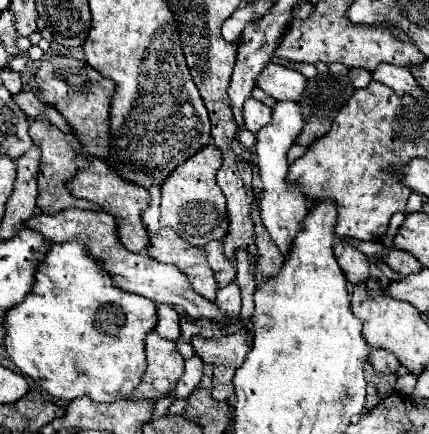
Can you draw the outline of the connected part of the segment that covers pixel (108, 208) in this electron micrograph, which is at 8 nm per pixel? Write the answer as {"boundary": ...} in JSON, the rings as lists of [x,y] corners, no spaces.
{"boundary":[[[92,159],[92,165],[88,169],[80,169],[76,173],[76,177],[70,179],[68,187],[74,197],[94,201],[102,207],[102,211],[116,217],[120,241],[124,243],[124,247],[128,251],[146,253],[148,231],[140,221],[140,213],[144,211],[144,207],[148,207],[148,189],[146,187],[136,187],[136,183],[128,183],[126,179],[120,179],[120,175],[116,175],[116,171],[112,171],[112,167],[108,167],[108,163],[104,159]]]}

